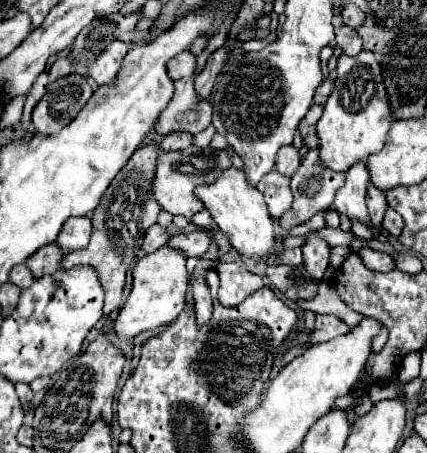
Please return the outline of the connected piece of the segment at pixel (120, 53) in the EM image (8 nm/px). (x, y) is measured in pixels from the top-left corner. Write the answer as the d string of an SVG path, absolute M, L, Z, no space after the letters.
M113 42L109 44L93 64L87 66L85 70L85 76L93 78L99 86L105 86L105 84L111 84L121 68L121 62L125 58L125 54L131 50L131 44L127 42Z

